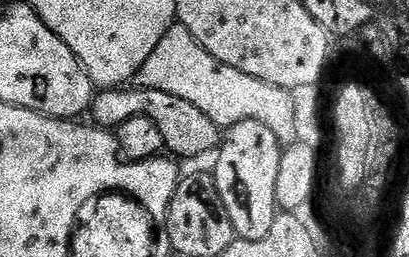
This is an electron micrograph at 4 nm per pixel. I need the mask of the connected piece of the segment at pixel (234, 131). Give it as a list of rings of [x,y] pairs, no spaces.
[[[237,121],[237,125],[226,128],[222,136],[213,176],[225,212],[240,239],[261,241],[261,237],[267,236],[269,229],[273,229],[277,214],[277,168],[281,165],[283,148],[277,133],[273,133],[269,125],[261,125],[261,121]]]

